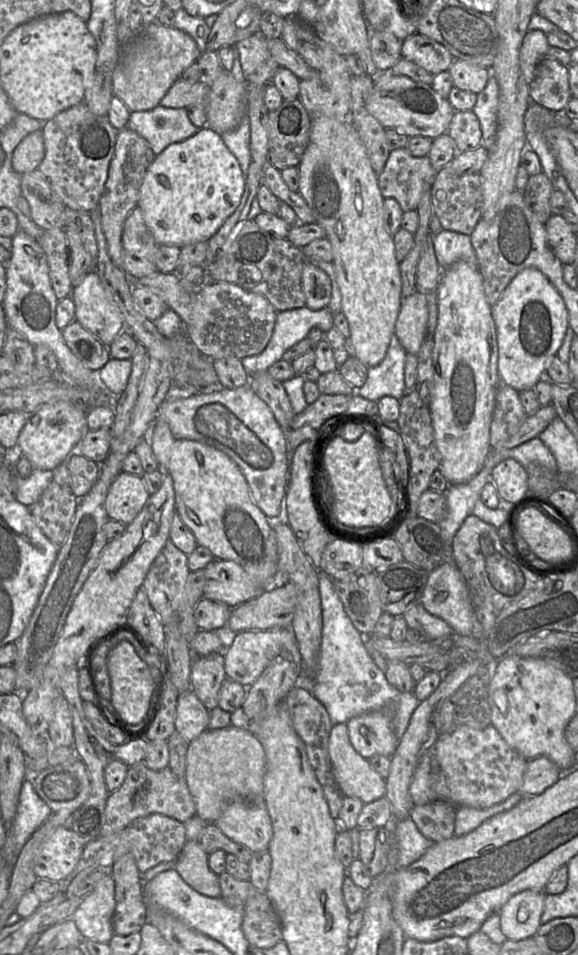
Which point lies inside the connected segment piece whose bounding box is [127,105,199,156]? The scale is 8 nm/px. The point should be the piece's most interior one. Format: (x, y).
(161, 126)

